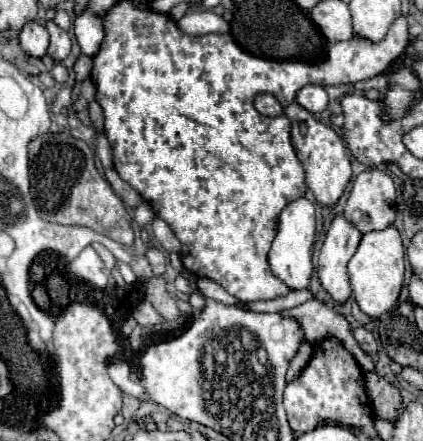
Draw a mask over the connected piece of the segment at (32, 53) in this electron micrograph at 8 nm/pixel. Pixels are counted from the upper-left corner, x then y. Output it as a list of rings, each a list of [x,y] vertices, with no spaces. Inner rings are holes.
[[[31,21],[21,29],[19,45],[27,57],[43,59],[47,55],[47,47],[49,47],[49,33],[43,25],[39,25],[37,21]]]

